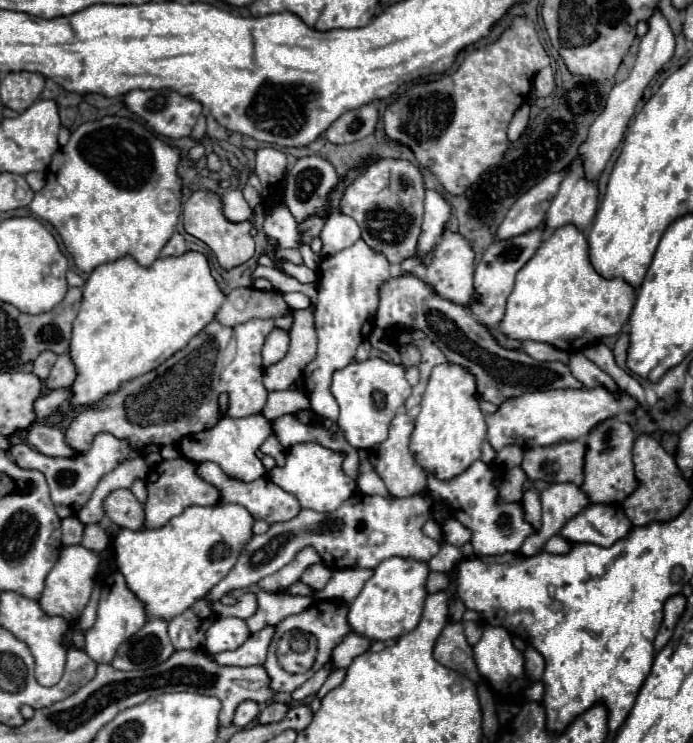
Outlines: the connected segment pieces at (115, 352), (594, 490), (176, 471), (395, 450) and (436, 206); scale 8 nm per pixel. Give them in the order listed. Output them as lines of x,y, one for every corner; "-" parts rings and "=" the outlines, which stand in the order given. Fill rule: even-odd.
187,251
177,257
159,257
151,267
141,267
131,255
95,267
83,285
83,301
73,321
73,339
69,349
77,367
71,399
73,405
87,407
103,395
117,391
123,381
139,377
161,365
215,319
223,301
225,293
213,279
207,257
199,251
=
611,417
599,423
589,433
587,455
585,455
585,483
581,489
589,495
591,503
621,503
639,487
633,471
633,461
631,461
633,441
635,435
629,423
619,417
=
185,457
161,461
147,481
147,491
149,497
145,501
145,529
163,527
165,523
169,523
169,519
179,515
189,505
217,505
221,499
217,487
201,479
197,475
197,465
=
401,411
391,421
389,437
383,443
379,443
377,447
369,449
369,461
373,463
373,469
383,479
387,491
393,497
417,495
419,491
423,491
427,487
427,475
425,475
425,471
421,471
421,467
417,467
417,459
413,459
413,451
409,451
409,435
411,433
413,433
413,419
=
427,189
425,195
425,215
423,215
423,231
419,237
419,249
429,253
437,241
437,237
441,235
445,223
449,221
449,205
445,203
445,199
435,191
435,189

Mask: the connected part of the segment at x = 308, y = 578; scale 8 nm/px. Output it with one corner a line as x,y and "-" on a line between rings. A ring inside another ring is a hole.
317,563
317,565
311,565
311,567
303,573
301,581
303,581
305,585
309,585
313,593
317,593
317,591
321,591
321,589
327,585
329,577
331,577
331,569
325,567
323,563

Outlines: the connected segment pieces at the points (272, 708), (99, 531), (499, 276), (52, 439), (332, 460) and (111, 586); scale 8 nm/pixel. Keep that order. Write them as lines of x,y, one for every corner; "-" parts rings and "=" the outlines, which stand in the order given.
269,703
261,713
259,713
259,723
261,725
267,725
267,723
277,723
277,721
281,721
283,717
285,717
285,713
287,713
287,705
285,703
=
85,525
85,535
81,545
93,553
103,553
105,549
111,547
111,537
105,533
101,525
=
541,225
541,227
535,227
533,231
529,231
525,235
517,235
517,237
505,239
505,241
493,241
487,247
487,251
483,253
483,259
481,259
481,263
475,269
475,289
481,295
481,301
475,303
475,305
471,305
469,309
487,327
491,327
493,323
499,323
503,319
507,297
513,291
513,279
515,279
517,271
521,267
525,267
525,263
537,253
537,247
541,247
541,243
543,243
545,231
547,231
545,225
=
33,423
27,433
27,443
41,451
43,455
51,457
71,457
75,455
73,449
69,449
63,443
63,431
49,423
=
313,441
299,443
287,451
283,467
273,467
269,471
269,479
277,483
277,487
281,487
283,491
295,495
301,507
329,513
335,511
355,491
355,481
343,473
343,461
345,455
341,455
339,451
329,451
327,447
321,447
=
113,571
107,575
105,583
103,583
103,591
101,591
101,599
99,599
99,609
97,609
97,621
95,625
85,633
85,651
87,655
95,661
95,663
111,663
119,645
129,639
131,635
135,635
145,623
147,623
147,615
145,615
145,605
137,599
137,595
133,595
133,591
129,591
125,577
119,571

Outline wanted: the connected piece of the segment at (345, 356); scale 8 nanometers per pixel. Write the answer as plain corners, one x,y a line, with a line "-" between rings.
363,239
339,251
337,255
323,257
317,269
317,307
315,307
315,331
319,337
317,357
305,367
303,373
303,391
309,397
309,411
317,417
325,417
333,421
333,429
337,427
339,407
329,391
329,383
333,371
347,367
353,361
355,349
361,341
365,341
375,327
375,311
377,311
377,289
389,279
389,261
385,255
377,255

